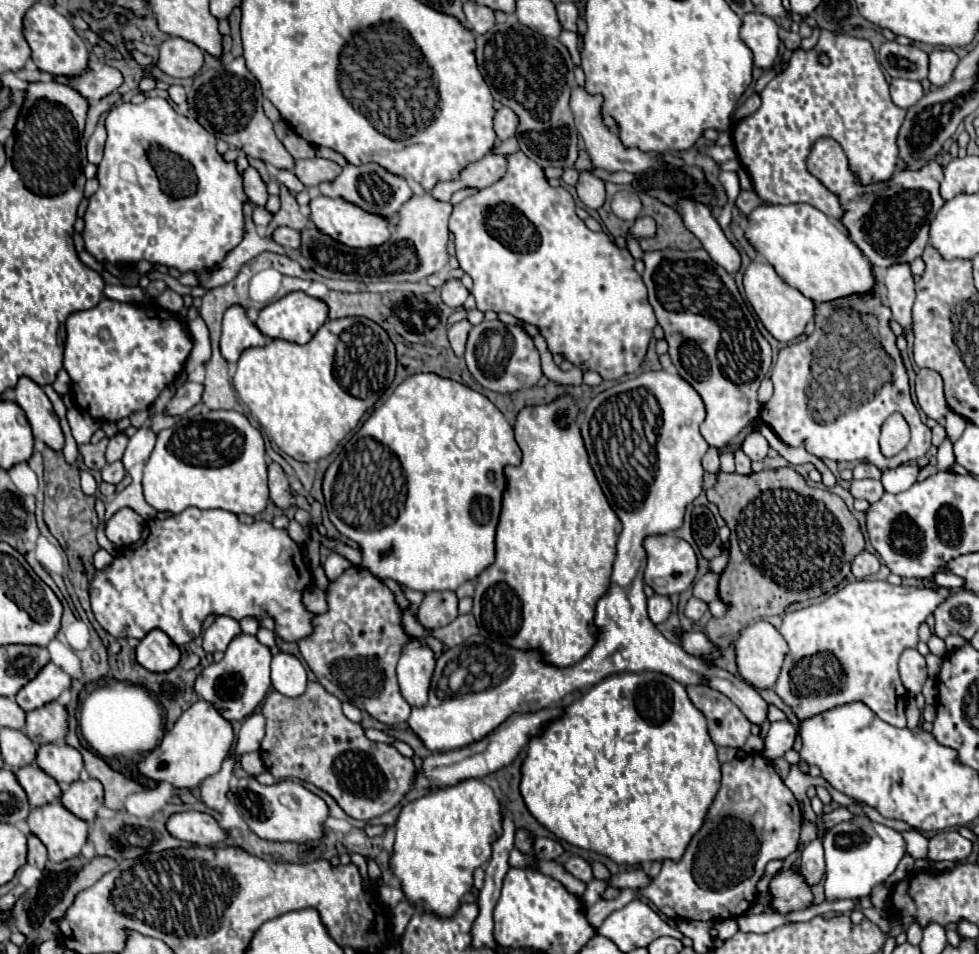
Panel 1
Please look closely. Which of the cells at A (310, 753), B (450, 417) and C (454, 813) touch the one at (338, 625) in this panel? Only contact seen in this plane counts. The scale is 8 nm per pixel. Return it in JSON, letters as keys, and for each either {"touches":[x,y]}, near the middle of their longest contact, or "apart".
{"A":{"touches":[328,691]},"B":{"touches":[371,572]},"C":"apart"}

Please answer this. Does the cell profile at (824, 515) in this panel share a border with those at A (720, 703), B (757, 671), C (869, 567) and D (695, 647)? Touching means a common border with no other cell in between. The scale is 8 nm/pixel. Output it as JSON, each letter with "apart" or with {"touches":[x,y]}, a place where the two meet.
{"A":"apart","B":{"touches":[748,625]},"C":{"touches":[853,560]},"D":{"touches":[710,641]}}

